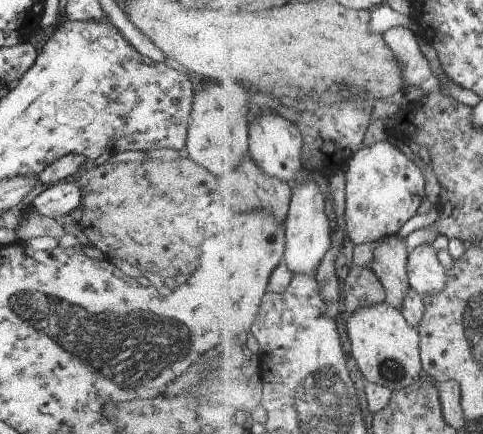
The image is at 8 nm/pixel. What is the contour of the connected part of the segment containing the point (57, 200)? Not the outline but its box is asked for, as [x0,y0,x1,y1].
[31,183,81,218]

